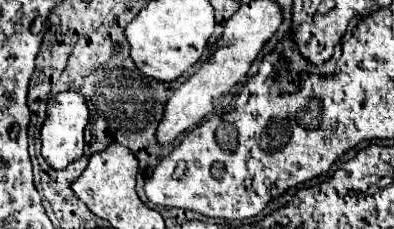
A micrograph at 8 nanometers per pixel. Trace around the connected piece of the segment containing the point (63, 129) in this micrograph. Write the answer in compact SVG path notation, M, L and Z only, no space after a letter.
M75 90L59 92L55 98L47 102L47 118L41 128L41 156L55 170L67 168L71 162L81 158L83 154L83 130L89 122L89 108L83 94Z

